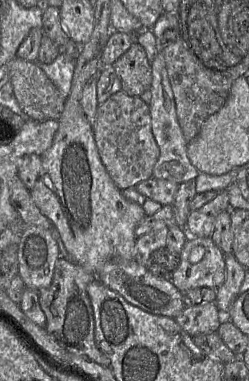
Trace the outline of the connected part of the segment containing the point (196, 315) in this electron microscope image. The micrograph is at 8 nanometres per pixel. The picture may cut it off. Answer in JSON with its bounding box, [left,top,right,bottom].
[174,302,224,337]

